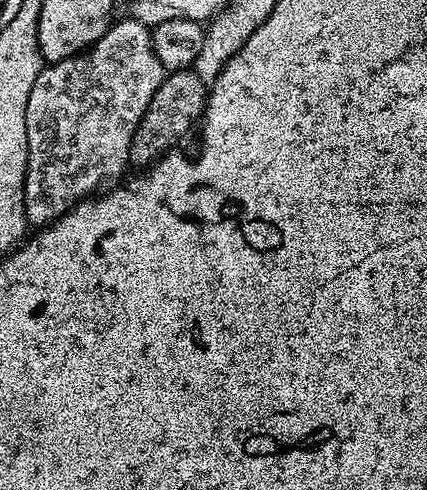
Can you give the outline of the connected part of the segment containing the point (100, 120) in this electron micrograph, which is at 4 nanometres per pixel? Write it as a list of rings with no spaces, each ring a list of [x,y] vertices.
[[[118,21],[108,27],[90,49],[44,67],[37,75],[37,83],[33,83],[33,91],[29,91],[29,103],[25,107],[27,170],[23,184],[28,226],[50,225],[77,202],[86,201],[104,187],[118,182],[115,180],[124,176],[123,168],[128,168],[129,147],[137,123],[141,123],[141,115],[145,115],[145,107],[149,107],[149,99],[153,99],[153,91],[161,87],[165,70],[153,51],[151,29],[139,21]]]

